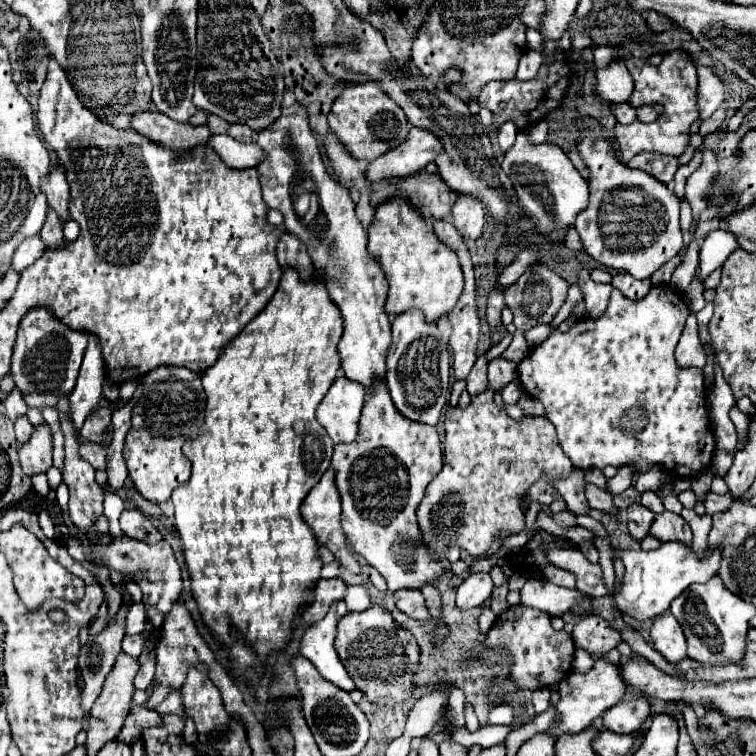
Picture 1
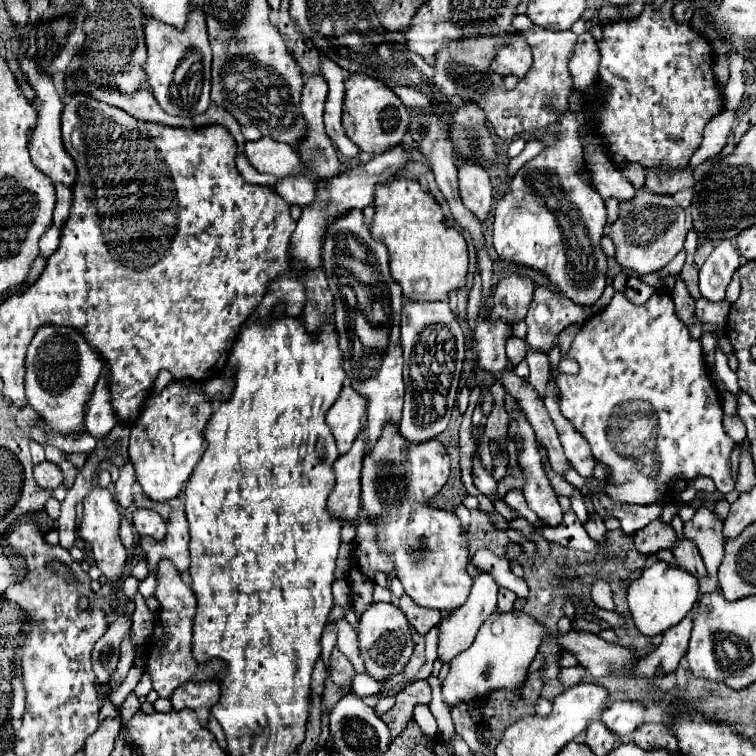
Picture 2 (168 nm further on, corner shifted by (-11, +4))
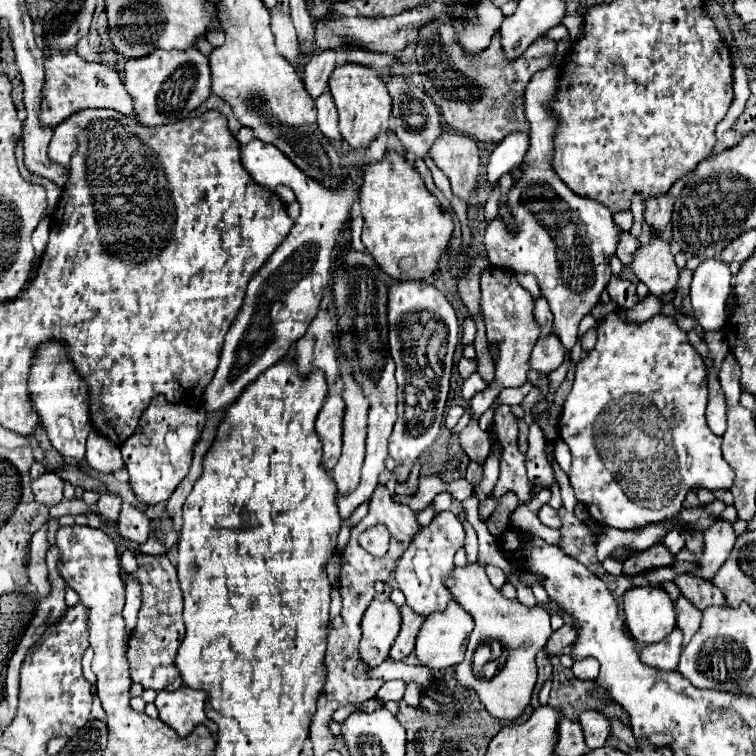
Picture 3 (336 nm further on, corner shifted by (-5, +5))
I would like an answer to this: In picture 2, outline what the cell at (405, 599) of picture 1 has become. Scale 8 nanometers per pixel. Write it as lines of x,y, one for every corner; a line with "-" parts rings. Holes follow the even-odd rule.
404,595
398,601
398,607
404,611
404,615
408,617
412,629
420,635
426,635
432,627
436,627
442,619
442,613
436,613
436,609
420,609
420,605
416,605
408,595

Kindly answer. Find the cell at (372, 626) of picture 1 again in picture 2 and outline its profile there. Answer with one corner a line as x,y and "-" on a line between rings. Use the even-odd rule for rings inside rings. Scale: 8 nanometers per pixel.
372,603
358,623
358,637
360,637
360,655
366,663
366,673
372,675
374,679
386,679
388,675
400,673
414,649
408,619
392,603

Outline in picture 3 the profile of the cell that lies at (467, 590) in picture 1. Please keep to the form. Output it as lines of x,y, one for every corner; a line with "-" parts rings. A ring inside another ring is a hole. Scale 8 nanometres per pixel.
450,600
448,608
444,612
434,612
434,614
426,616
426,622
424,622
424,626
416,638
414,654
418,656
418,660
424,666
428,666
436,672
442,668
448,668
452,664
458,664
464,660
466,640
468,640
472,630
474,630
474,618
456,600

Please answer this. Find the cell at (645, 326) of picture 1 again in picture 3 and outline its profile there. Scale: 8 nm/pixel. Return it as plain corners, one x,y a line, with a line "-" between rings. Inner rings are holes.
614,310
598,322
596,332
598,344
576,364
576,378
560,416
560,438
572,452
572,468
568,476
578,502
586,506
596,522
632,530
678,514
686,492
694,486
728,490
734,472
722,458
722,438
712,434
704,416
708,402
704,360
690,346
686,332
678,328
676,318
656,314
638,324
628,322
620,310
-
658,488
668,490
656,496
654,492
658,492
-
654,498
674,500
654,502
-
644,502
662,504
662,508
646,508

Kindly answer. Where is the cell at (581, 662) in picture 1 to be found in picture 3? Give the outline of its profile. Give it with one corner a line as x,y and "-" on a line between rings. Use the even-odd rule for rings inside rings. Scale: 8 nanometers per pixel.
472,564
466,568
454,568
454,576
450,580
446,580
446,586
450,588
454,600
458,600
464,606
464,610
468,610
472,614
472,618
476,622
476,626
468,638
466,658
460,664
452,666
454,678
458,680
458,684
462,684
466,688
474,688
478,692
482,704
494,718
500,718
500,720
518,718
524,712
524,708
528,706
532,688
536,684
534,656
538,650
544,648
544,644
548,642
548,638
554,632
550,626
550,614
542,606
526,608
518,600
504,598
502,592
490,584
484,568
478,564
-
492,640
500,642
508,650
508,658
492,680
482,680
482,678
474,676
474,672
472,672
472,656
478,646
488,644

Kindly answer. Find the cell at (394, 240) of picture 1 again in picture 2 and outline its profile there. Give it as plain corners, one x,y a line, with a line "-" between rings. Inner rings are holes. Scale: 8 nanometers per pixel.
394,177
376,185
374,209
376,213
370,225
370,235
372,239
386,245
390,273
402,287
404,299
440,301
446,299
450,291
466,283
466,239
458,229
446,225
446,217
438,201
428,191
424,191
418,181

